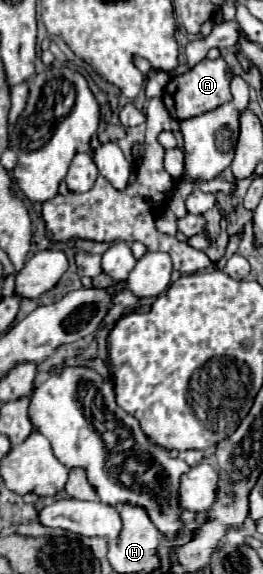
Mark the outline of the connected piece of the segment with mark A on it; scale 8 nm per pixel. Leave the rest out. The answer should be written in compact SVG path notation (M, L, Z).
M221 56L215 60L205 58L197 66L193 66L189 72L185 72L181 76L173 76L169 80L169 84L165 86L165 92L163 92L165 94L163 104L165 104L167 112L171 114L171 118L175 118L175 120L187 120L193 116L201 116L207 110L213 110L231 100L231 92L229 92L231 78L233 78L233 74Z

